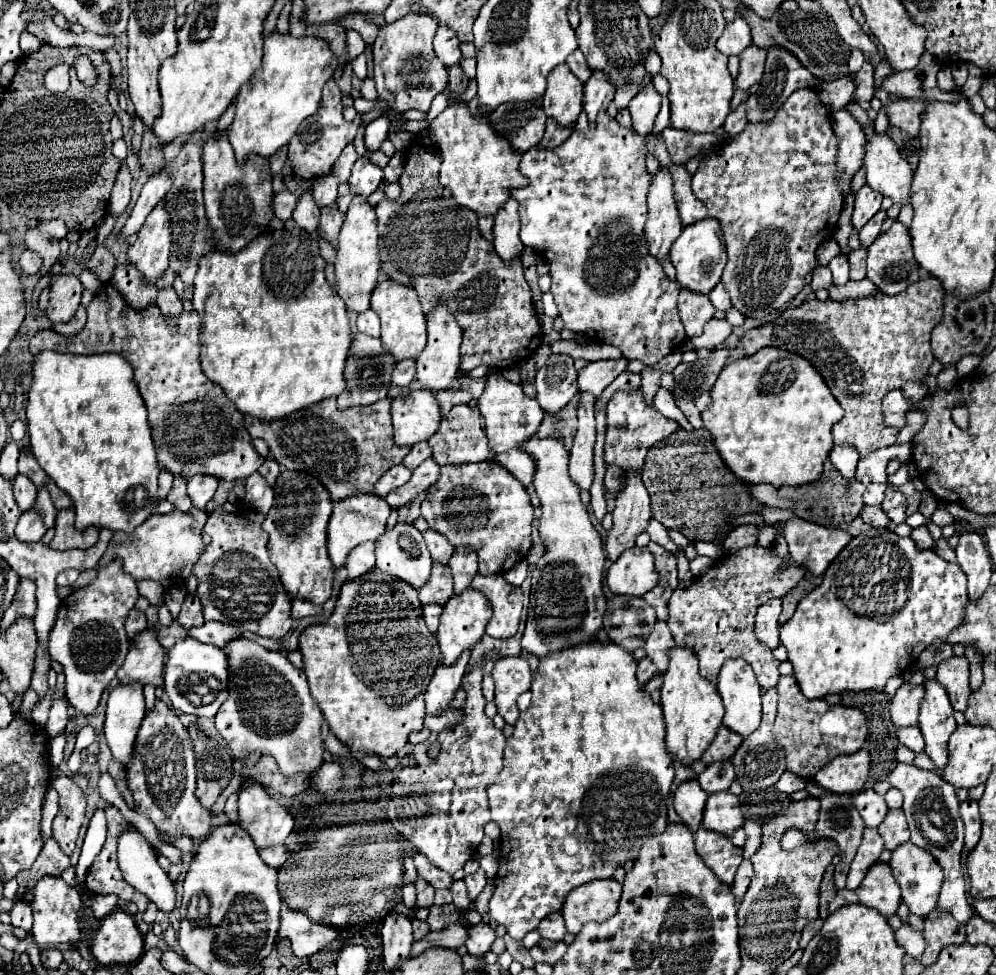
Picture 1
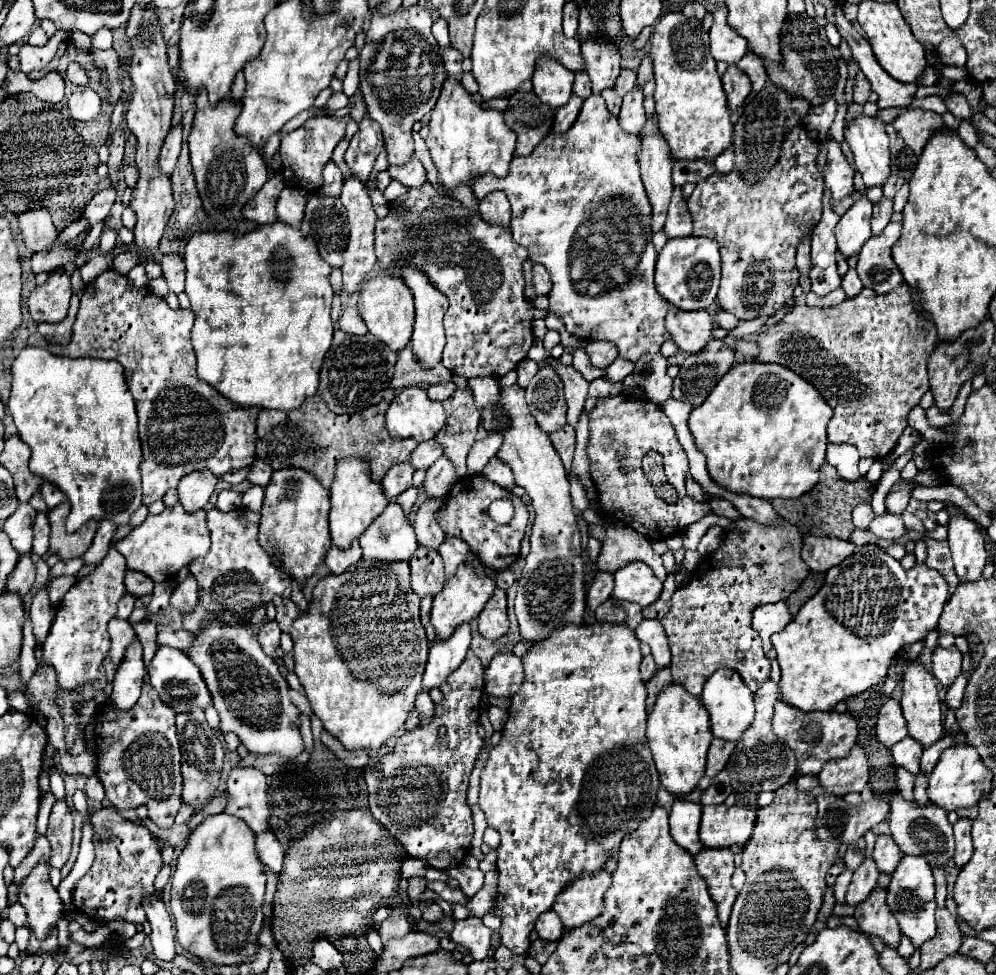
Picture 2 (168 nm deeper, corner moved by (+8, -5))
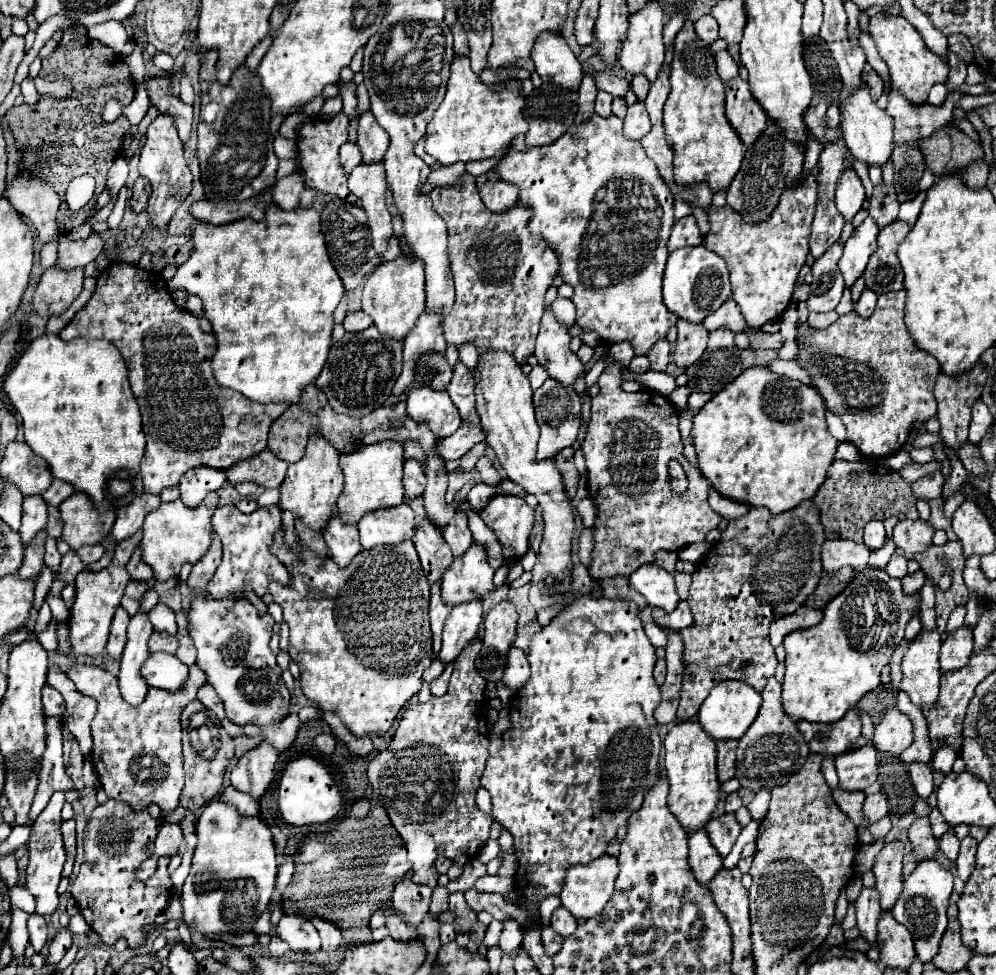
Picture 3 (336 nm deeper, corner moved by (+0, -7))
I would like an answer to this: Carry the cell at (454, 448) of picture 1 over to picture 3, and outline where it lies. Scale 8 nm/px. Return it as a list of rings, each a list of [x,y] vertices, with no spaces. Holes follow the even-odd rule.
[[[458,363],[454,367],[454,377],[452,377],[450,385],[446,387],[446,391],[448,391],[450,399],[454,401],[454,405],[460,411],[462,425],[480,423],[480,417],[476,413],[476,401],[474,401],[474,397],[476,397],[476,393],[474,393],[474,375],[466,369],[464,363]]]

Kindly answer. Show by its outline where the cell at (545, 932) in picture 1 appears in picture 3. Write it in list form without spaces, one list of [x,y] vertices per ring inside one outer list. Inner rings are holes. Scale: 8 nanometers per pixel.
[[[562,905],[552,913],[552,919],[550,919],[550,927],[560,933],[562,937],[570,937],[576,927],[578,927],[578,921],[572,917],[572,913],[568,913]]]

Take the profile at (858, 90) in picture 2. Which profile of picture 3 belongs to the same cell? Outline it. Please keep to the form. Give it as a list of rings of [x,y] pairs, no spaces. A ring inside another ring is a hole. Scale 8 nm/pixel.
[[[866,63],[864,65],[864,71],[862,71],[862,81],[868,85],[868,89],[870,89],[870,95],[872,95],[872,99],[876,101],[882,93],[884,93],[884,81],[874,73],[874,69]]]

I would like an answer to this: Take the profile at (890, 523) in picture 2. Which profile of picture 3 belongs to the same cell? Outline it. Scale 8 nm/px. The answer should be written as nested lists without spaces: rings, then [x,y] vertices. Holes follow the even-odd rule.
[[[898,521],[894,531],[892,531],[892,541],[896,543],[896,547],[904,549],[908,555],[924,551],[930,543],[932,543],[932,535],[934,529],[928,521]]]

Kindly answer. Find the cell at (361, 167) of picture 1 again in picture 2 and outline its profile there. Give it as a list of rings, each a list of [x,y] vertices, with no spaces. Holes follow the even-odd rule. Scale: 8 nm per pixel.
[[[366,117],[362,119],[356,135],[350,139],[350,147],[344,155],[346,165],[356,177],[366,181],[382,147],[384,147],[384,139],[380,135],[380,125]]]

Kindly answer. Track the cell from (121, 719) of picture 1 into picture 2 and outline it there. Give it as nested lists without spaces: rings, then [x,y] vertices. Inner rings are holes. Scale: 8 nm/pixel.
[[[134,641],[126,653],[124,659],[120,663],[120,667],[114,673],[112,679],[112,703],[122,709],[128,711],[134,707],[134,703],[140,697],[140,687],[144,681],[144,659],[142,659],[142,643]]]

